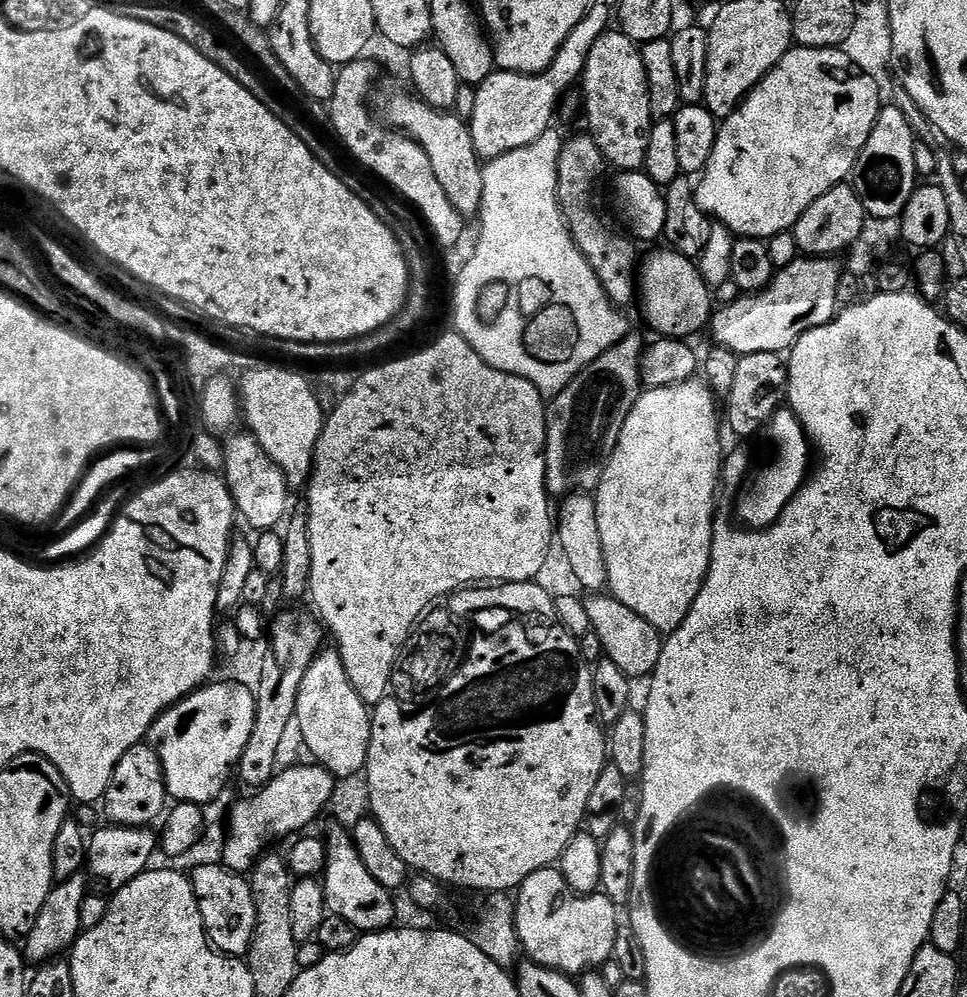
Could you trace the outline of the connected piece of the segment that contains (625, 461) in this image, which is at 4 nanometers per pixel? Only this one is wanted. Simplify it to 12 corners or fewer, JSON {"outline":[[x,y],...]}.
{"outline":[[641,391],[594,490],[607,591],[661,634],[712,567],[718,397]]}

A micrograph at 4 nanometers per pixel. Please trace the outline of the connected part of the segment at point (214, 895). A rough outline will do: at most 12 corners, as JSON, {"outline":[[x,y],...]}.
{"outline":[[223,863],[190,873],[213,948],[247,957],[251,883]]}

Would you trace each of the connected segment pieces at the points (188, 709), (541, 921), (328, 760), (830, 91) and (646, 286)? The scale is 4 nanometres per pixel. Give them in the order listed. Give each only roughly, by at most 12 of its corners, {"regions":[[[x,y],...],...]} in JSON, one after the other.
{"regions":[[[231,678],[167,708],[146,740],[173,801],[211,805],[256,698]],[[552,868],[515,897],[527,959],[573,978],[613,959],[609,896],[569,895]],[[321,651],[302,678],[295,727],[337,781],[365,771],[372,713]],[[789,48],[719,125],[695,207],[767,242],[851,177],[881,107]],[[665,248],[643,261],[646,318],[666,338],[709,325],[699,265]]]}

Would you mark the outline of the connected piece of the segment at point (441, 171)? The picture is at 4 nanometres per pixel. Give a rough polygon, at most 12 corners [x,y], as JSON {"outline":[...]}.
{"outline":[[388,84],[374,108],[430,158],[446,198],[479,217],[484,164],[469,121]]}

